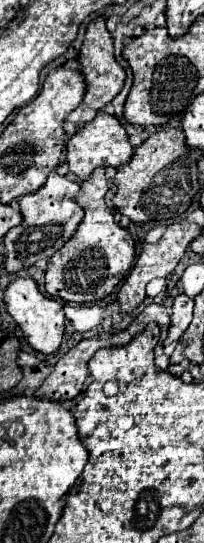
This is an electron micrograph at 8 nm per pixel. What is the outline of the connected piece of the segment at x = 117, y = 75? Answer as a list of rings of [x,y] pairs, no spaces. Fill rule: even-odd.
[[[98,17],[94,21],[88,23],[86,29],[86,39],[82,43],[80,49],[80,69],[86,77],[86,97],[84,101],[66,117],[66,121],[72,121],[76,125],[84,125],[88,121],[92,121],[96,117],[96,113],[110,103],[124,87],[124,79],[126,79],[126,71],[120,67],[120,63],[114,59],[114,45],[112,45],[112,35],[106,29],[106,19]]]

